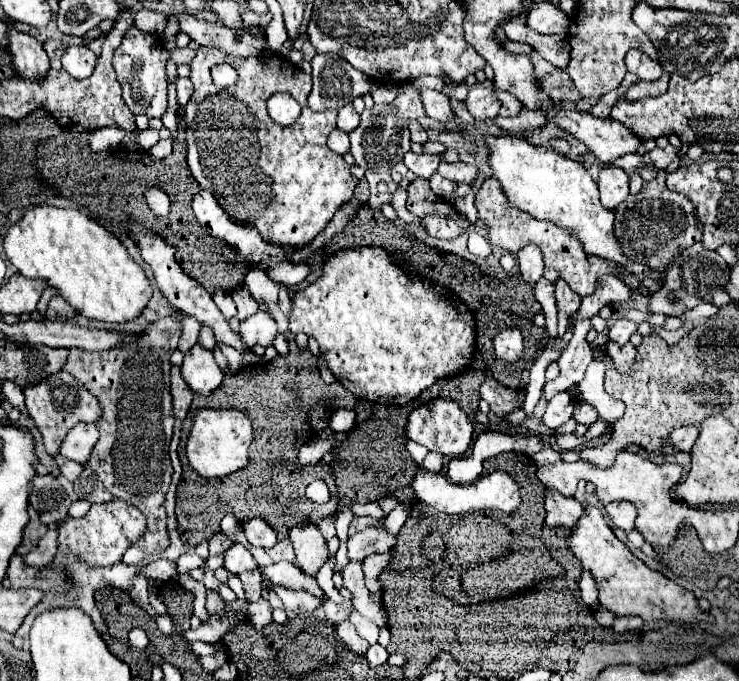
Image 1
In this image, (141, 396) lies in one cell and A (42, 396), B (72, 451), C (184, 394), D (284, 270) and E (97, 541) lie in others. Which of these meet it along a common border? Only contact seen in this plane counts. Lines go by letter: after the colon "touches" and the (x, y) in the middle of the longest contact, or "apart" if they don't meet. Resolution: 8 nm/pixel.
A: touches (86, 389)
B: touches (95, 442)
C: touches (170, 393)
D: apart
E: touches (144, 517)

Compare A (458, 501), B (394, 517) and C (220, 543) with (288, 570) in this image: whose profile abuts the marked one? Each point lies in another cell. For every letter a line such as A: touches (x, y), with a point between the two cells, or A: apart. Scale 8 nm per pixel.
A: apart
B: apart
C: apart

